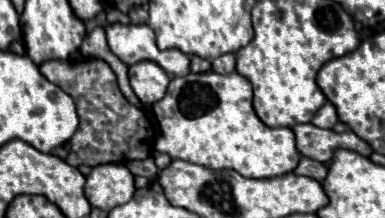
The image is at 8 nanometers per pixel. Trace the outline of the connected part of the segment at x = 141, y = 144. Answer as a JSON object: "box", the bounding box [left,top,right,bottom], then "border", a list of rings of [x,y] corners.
{"box":[39,58,155,166],"border":[[[79,58],[79,60],[51,60],[39,66],[41,74],[65,90],[77,104],[79,128],[73,138],[67,142],[65,162],[71,166],[87,164],[99,166],[109,162],[133,162],[145,160],[155,148],[155,134],[145,112],[129,104],[119,86],[113,70],[107,62],[97,58]]]}

